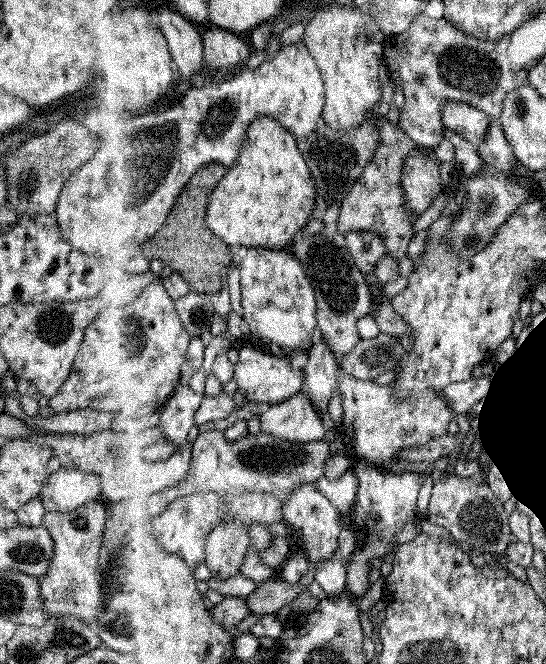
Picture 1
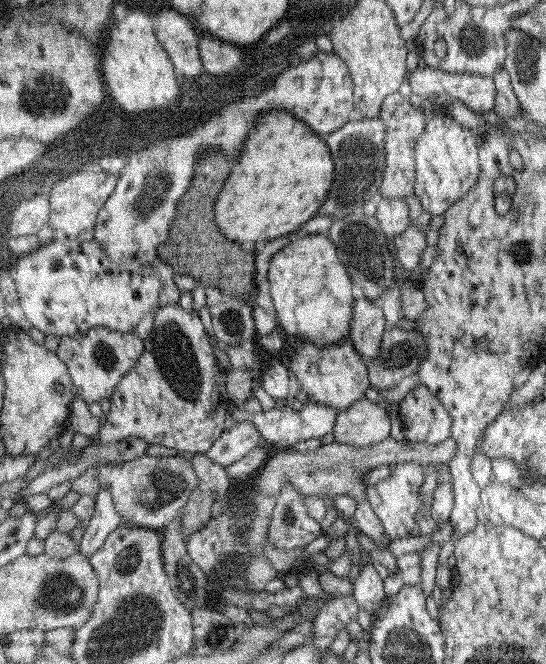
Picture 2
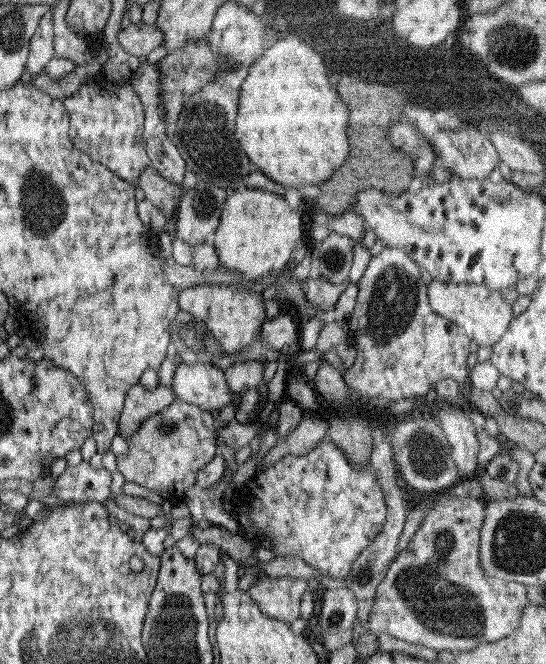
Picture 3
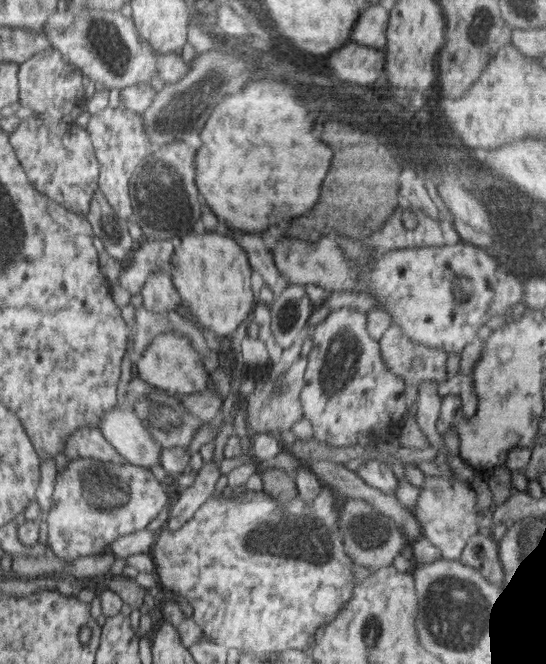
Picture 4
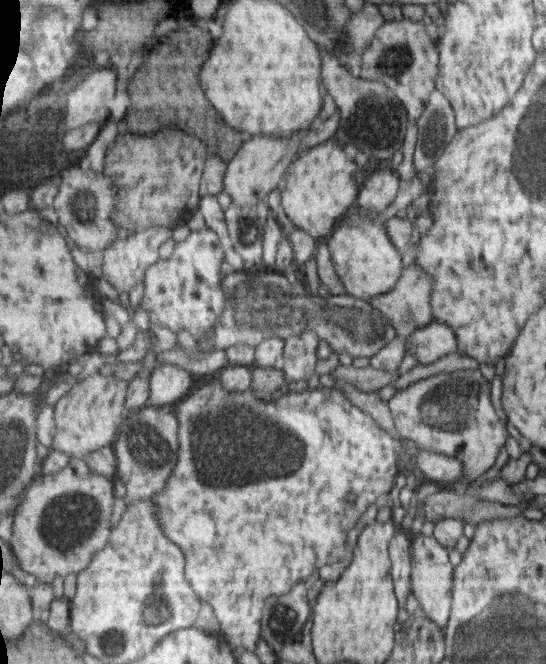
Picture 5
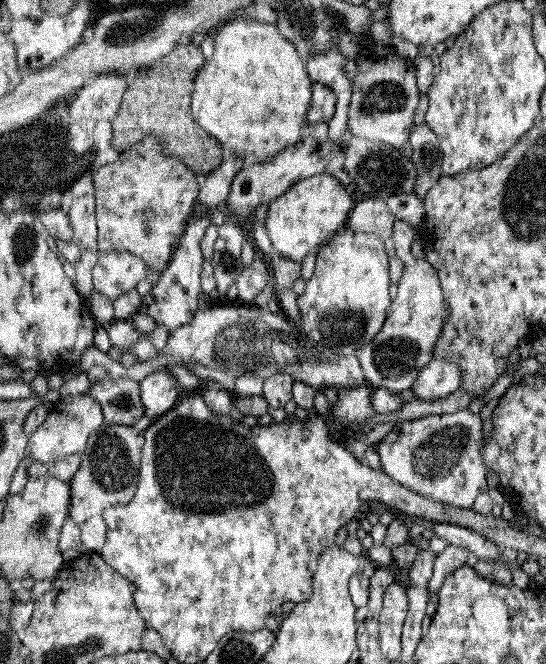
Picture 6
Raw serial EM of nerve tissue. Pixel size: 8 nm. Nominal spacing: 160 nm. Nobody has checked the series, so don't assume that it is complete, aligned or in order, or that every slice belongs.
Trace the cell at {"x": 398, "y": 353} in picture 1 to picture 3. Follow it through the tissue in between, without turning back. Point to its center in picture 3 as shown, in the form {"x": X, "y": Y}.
{"x": 196, "y": 345}

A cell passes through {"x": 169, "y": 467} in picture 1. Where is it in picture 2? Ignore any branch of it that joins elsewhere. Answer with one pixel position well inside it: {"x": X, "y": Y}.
{"x": 152, "y": 490}

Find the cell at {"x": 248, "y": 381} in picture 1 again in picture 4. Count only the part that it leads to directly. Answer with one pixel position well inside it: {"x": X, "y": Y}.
{"x": 174, "y": 367}

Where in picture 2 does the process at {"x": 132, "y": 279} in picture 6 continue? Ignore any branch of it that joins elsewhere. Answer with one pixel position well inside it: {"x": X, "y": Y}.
{"x": 93, "y": 362}

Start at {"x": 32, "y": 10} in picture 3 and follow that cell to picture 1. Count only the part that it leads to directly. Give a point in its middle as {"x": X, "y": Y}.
{"x": 532, "y": 126}

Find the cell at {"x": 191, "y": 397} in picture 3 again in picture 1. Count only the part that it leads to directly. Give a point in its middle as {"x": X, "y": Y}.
{"x": 296, "y": 420}

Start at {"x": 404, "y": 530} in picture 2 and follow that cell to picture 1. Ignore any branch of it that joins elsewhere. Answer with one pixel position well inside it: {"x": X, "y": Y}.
{"x": 314, "y": 519}

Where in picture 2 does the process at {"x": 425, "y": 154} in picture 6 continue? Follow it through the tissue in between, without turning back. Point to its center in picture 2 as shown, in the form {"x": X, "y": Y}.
{"x": 407, "y": 246}

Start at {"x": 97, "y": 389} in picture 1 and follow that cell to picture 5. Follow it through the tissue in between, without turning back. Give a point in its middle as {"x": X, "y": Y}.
{"x": 184, "y": 294}

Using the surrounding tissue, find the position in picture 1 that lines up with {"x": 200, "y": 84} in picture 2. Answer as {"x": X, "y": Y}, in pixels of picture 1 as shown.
{"x": 188, "y": 70}

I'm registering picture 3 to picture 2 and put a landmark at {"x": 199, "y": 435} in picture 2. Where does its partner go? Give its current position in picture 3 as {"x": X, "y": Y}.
{"x": 372, "y": 384}

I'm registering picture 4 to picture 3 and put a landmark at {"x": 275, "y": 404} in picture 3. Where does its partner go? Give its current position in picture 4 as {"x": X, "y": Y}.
{"x": 223, "y": 476}

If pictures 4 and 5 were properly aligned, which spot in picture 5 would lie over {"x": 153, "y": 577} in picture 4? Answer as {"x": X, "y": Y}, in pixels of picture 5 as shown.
{"x": 386, "y": 489}

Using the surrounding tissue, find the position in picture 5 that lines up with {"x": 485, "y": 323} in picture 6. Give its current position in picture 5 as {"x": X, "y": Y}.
{"x": 505, "y": 273}

